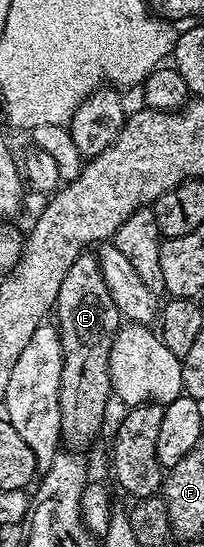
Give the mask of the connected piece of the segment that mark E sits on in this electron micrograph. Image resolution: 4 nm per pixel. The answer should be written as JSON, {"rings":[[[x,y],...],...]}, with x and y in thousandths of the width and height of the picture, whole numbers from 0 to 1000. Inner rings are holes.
{"rings":[[[412,459],[382,473],[363,473],[363,488],[324,495],[324,510],[304,510],[304,525],[284,525],[270,580],[314,651],[294,715],[294,804],[338,823],[412,824],[485,788],[510,770],[510,753],[529,748],[529,729],[554,724],[539,645],[569,607],[598,592],[578,561],[539,539],[539,525],[520,525],[485,468],[451,464],[446,470],[431,459]]]}

